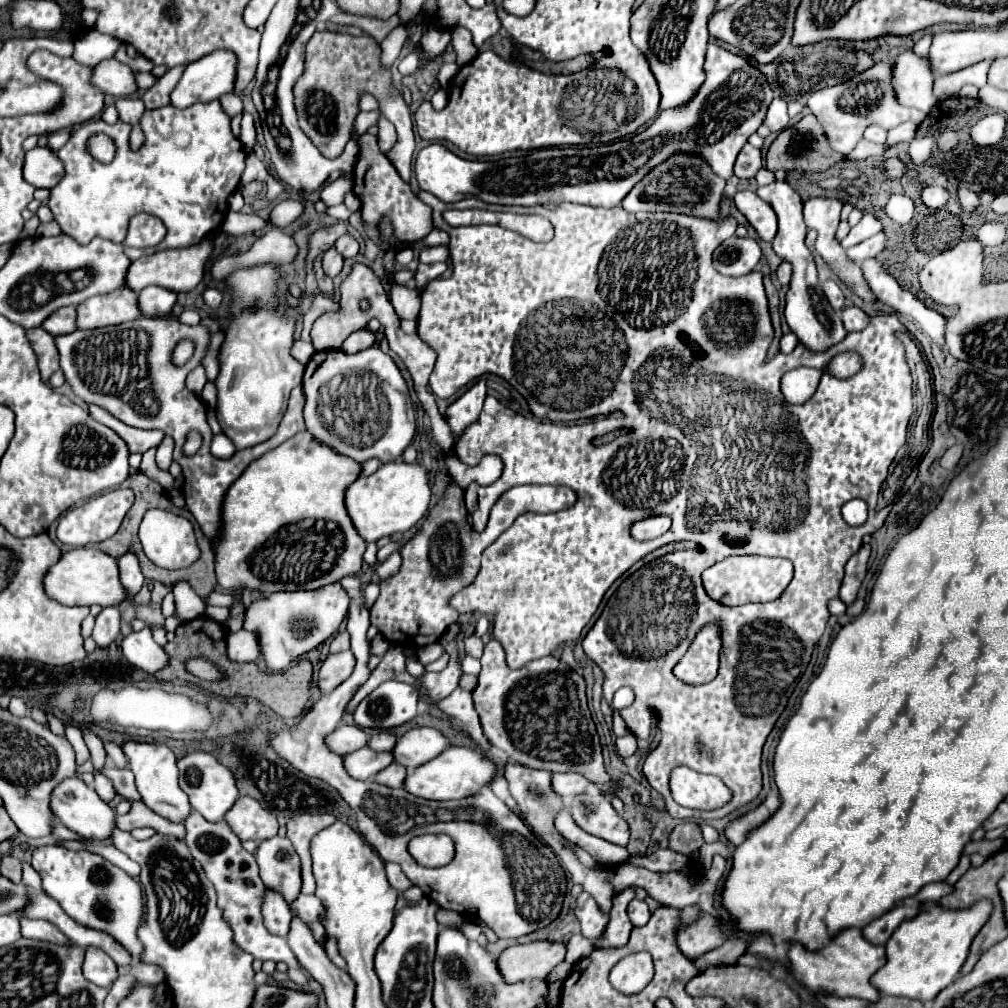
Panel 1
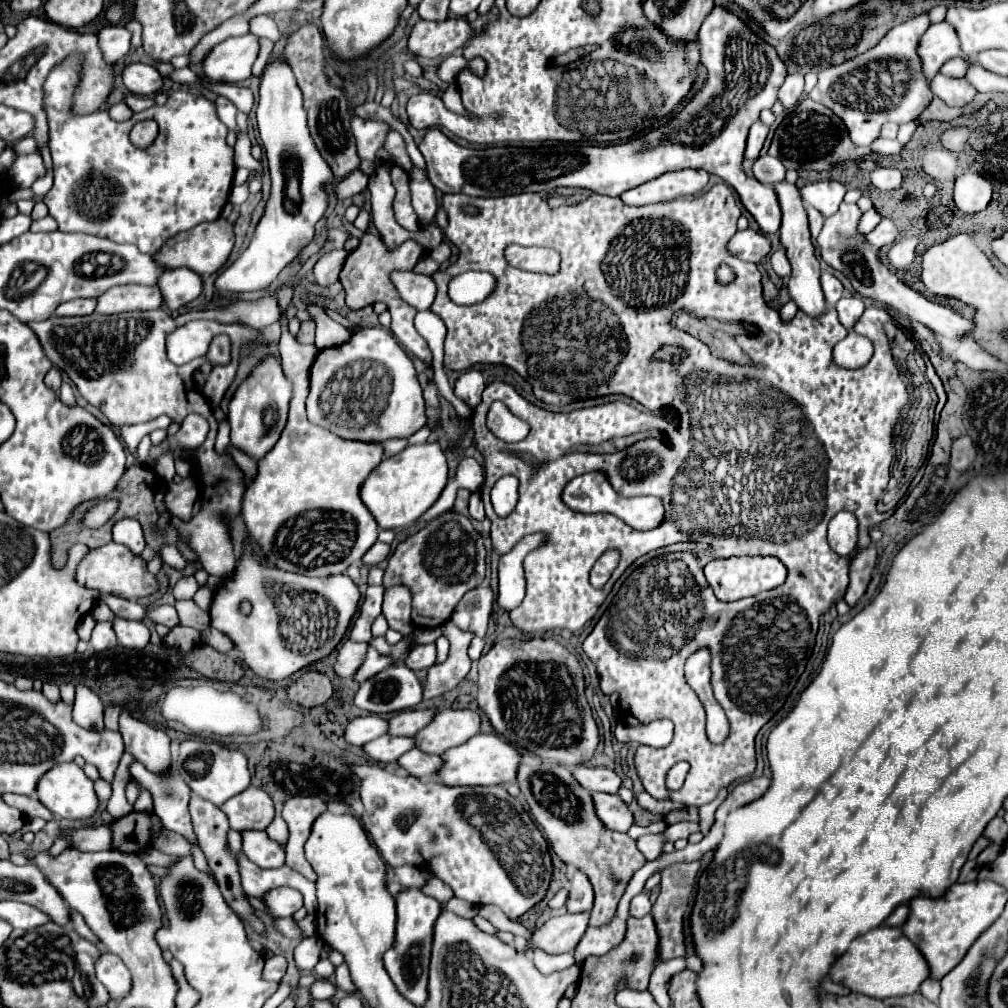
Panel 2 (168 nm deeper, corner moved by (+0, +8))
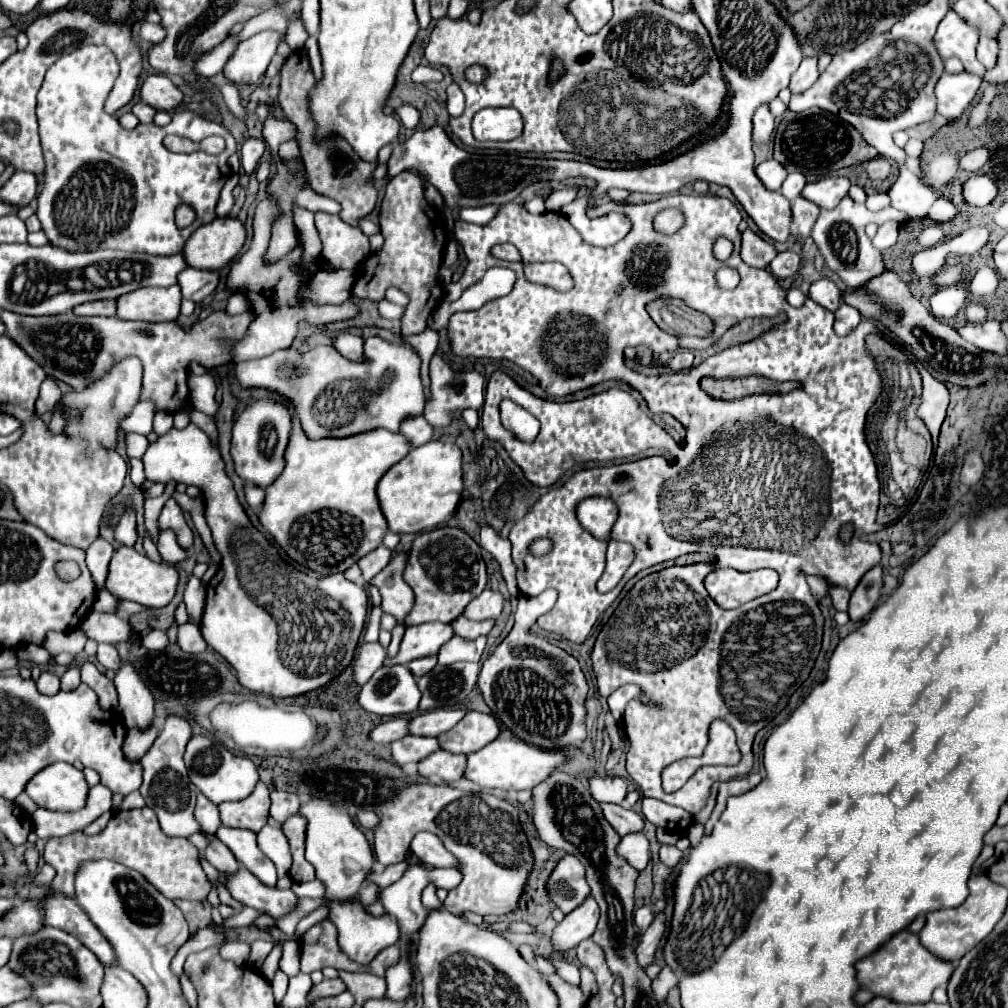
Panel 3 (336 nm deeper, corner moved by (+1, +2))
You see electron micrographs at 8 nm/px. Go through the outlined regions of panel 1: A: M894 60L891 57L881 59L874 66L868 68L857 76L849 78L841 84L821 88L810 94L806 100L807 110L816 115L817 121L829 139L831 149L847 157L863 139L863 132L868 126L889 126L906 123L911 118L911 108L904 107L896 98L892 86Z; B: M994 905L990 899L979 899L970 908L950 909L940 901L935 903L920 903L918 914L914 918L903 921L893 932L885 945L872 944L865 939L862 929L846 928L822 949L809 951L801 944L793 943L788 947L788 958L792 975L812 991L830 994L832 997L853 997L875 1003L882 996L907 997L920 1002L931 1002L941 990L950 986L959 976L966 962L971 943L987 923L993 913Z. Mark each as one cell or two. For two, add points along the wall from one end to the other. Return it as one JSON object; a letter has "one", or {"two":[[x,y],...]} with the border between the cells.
{"A":"one","B":{"two":[[884,945],[886,961],[870,978],[871,983],[882,995]]}}

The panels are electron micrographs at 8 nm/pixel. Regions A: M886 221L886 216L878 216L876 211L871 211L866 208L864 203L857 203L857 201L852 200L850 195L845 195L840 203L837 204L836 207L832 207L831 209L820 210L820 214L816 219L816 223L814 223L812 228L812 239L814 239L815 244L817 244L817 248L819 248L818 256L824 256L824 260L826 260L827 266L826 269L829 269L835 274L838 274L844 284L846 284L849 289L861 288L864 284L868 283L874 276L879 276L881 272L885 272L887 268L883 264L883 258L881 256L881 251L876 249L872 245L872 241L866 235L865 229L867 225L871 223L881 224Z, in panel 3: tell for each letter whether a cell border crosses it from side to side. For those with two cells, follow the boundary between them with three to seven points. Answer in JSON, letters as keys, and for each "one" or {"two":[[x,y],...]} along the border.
{"A":"one"}

